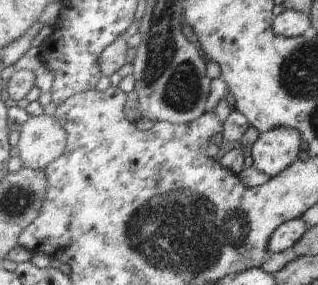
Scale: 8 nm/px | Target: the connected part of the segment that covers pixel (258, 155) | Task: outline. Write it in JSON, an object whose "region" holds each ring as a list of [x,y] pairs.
{"region":[[[275,127],[260,135],[252,147],[253,165],[270,178],[295,163],[301,151],[302,135],[295,128]]]}

